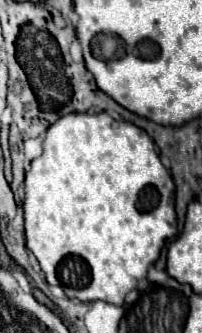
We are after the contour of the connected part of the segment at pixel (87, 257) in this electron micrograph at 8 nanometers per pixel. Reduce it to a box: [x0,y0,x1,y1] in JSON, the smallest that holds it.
[23,113,177,305]

